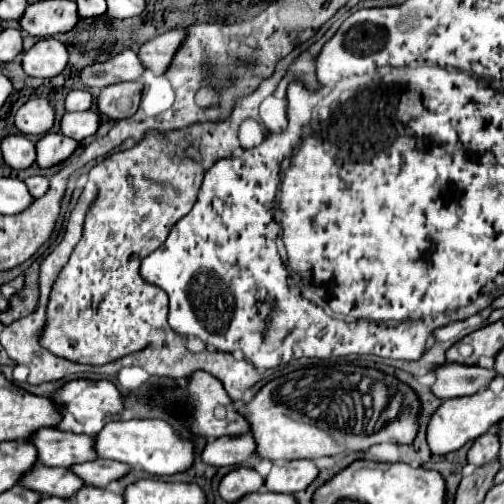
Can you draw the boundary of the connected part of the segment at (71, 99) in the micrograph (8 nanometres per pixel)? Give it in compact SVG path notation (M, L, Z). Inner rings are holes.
M72 90L66 96L66 110L90 110L94 106L94 96L88 90Z

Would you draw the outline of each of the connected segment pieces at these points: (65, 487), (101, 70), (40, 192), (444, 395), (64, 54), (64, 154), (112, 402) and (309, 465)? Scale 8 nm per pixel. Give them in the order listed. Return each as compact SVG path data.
M38 464L38 468L28 472L28 476L24 476L20 484L26 488L34 488L42 496L58 496L72 500L80 486L84 486L84 480L80 480L68 468L48 468Z
M124 50L102 64L94 64L82 70L82 82L94 92L124 80L138 80L144 74L144 64L134 50Z
M30 176L30 178L26 180L26 184L28 184L28 190L32 192L34 198L44 196L44 194L48 192L48 188L50 188L50 182L48 182L46 176Z
M444 364L438 366L434 374L436 382L432 386L432 392L442 400L470 396L480 388L488 386L496 378L494 370L486 370L480 366L466 366L466 364Z
M44 38L32 46L32 50L22 54L22 66L28 76L54 78L68 64L68 50L56 38Z
M46 134L38 144L36 144L36 150L38 150L38 158L36 158L36 164L40 168L48 168L48 166L54 166L54 164L60 164L64 162L80 144L64 134Z
M72 380L54 394L54 400L64 412L64 418L58 428L76 434L96 436L108 422L120 420L120 414L124 412L124 396L110 380Z
M290 460L286 464L274 464L268 478L266 490L270 492L300 492L318 478L318 466L310 460Z

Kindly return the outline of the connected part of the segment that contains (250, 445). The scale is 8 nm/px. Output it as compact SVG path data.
M248 432L244 436L222 436L210 440L202 452L202 460L216 468L220 466L240 466L248 456L256 454L254 436Z

